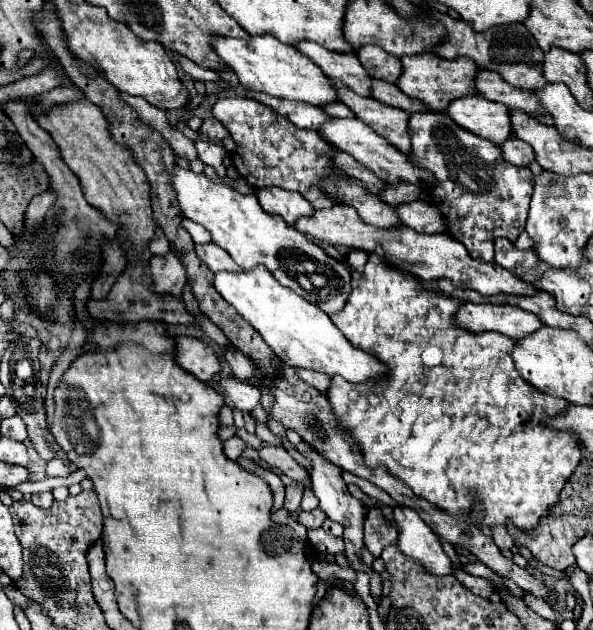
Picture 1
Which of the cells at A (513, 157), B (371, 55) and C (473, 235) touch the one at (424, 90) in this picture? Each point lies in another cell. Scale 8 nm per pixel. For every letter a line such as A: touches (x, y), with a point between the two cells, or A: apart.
A: apart
B: touches (402, 70)
C: touches (438, 111)

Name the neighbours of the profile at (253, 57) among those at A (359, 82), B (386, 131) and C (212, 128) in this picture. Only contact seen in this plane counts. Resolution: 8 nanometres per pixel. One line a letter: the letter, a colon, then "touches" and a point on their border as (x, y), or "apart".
A: touches (313, 61)
B: touches (336, 90)
C: apart

